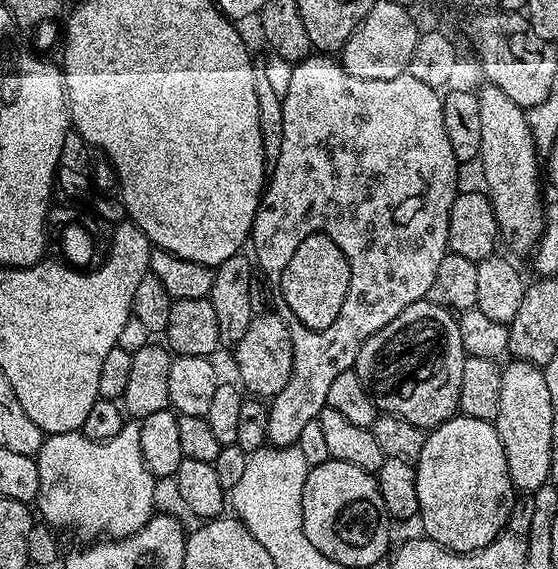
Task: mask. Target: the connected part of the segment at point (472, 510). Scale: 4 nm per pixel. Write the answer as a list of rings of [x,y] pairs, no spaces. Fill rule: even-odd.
[[[457,414],[455,417],[445,421],[438,427],[431,428],[427,432],[424,444],[420,450],[420,454],[416,456],[416,484],[418,485],[418,505],[420,506],[420,513],[418,516],[418,523],[424,526],[423,534],[427,538],[433,539],[439,547],[445,547],[448,551],[477,551],[486,545],[490,545],[490,541],[494,541],[507,528],[508,518],[510,517],[512,503],[514,500],[514,488],[512,486],[512,479],[508,475],[508,462],[506,461],[506,453],[502,441],[496,432],[495,422],[486,419],[475,419],[469,415]]]

